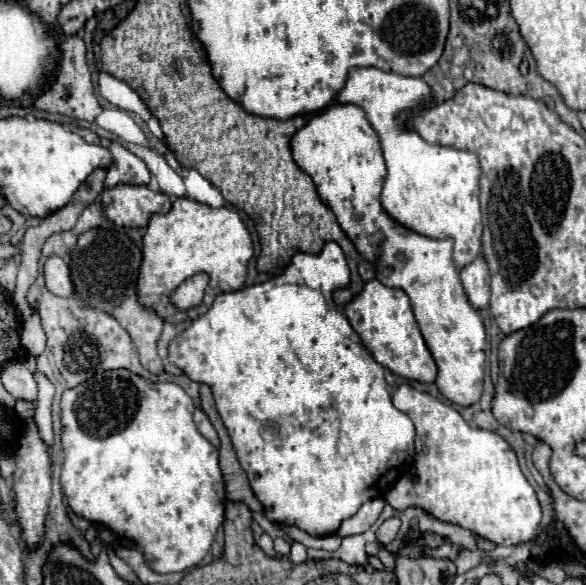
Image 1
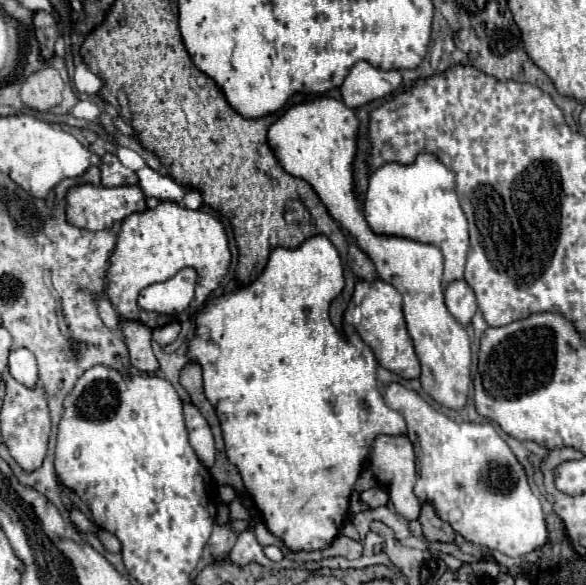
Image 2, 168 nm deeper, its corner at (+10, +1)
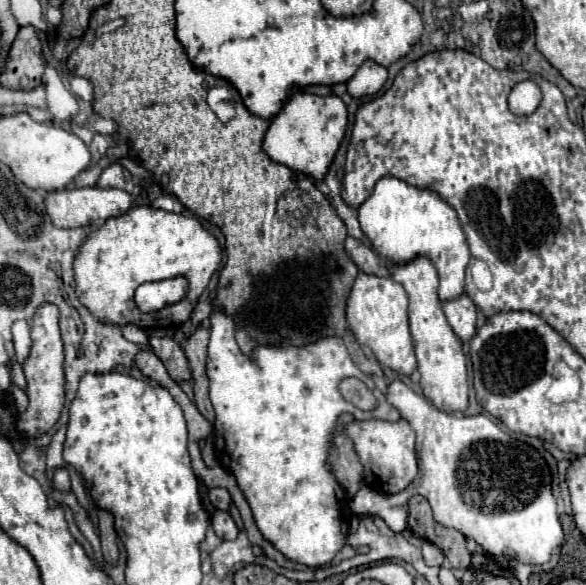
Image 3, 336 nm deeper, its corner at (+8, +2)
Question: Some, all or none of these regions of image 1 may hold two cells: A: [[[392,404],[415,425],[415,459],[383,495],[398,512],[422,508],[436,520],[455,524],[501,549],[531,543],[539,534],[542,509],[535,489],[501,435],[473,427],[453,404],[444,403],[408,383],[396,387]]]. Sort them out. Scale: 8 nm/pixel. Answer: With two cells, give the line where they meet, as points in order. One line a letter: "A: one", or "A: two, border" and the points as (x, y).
A: one

